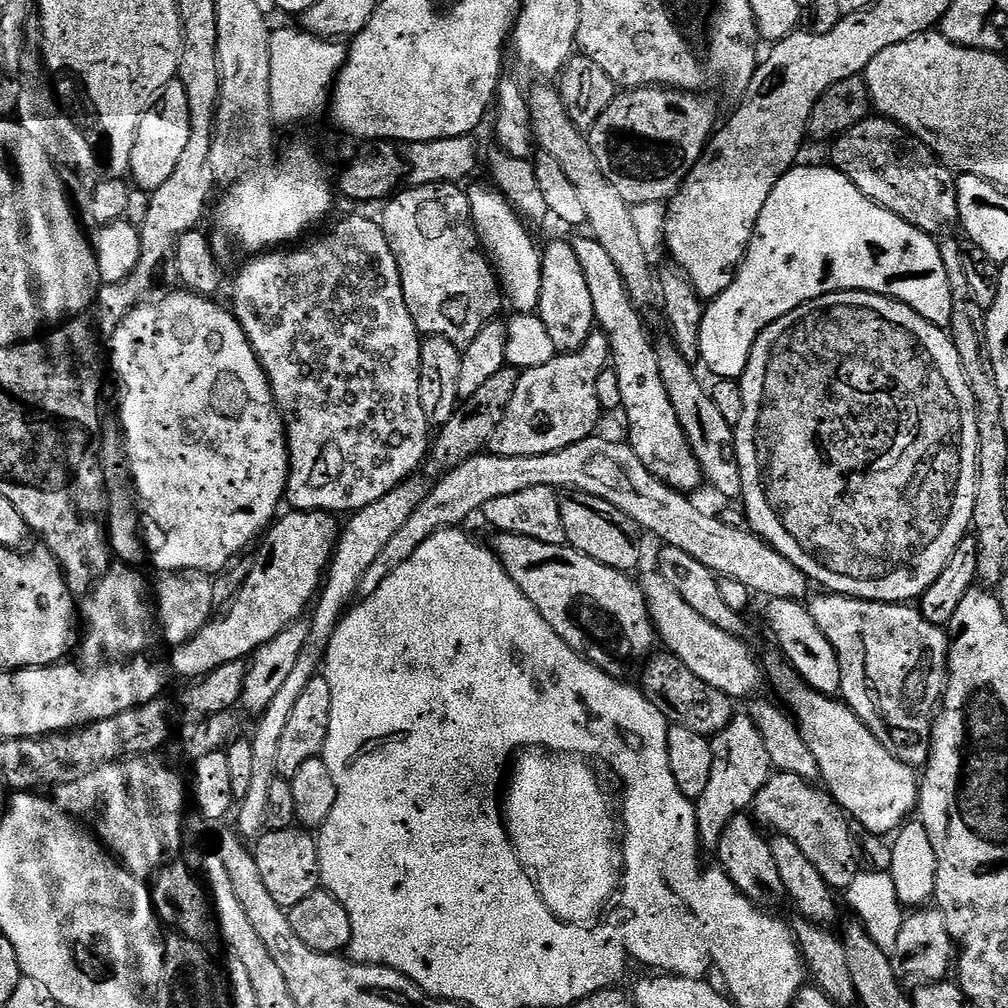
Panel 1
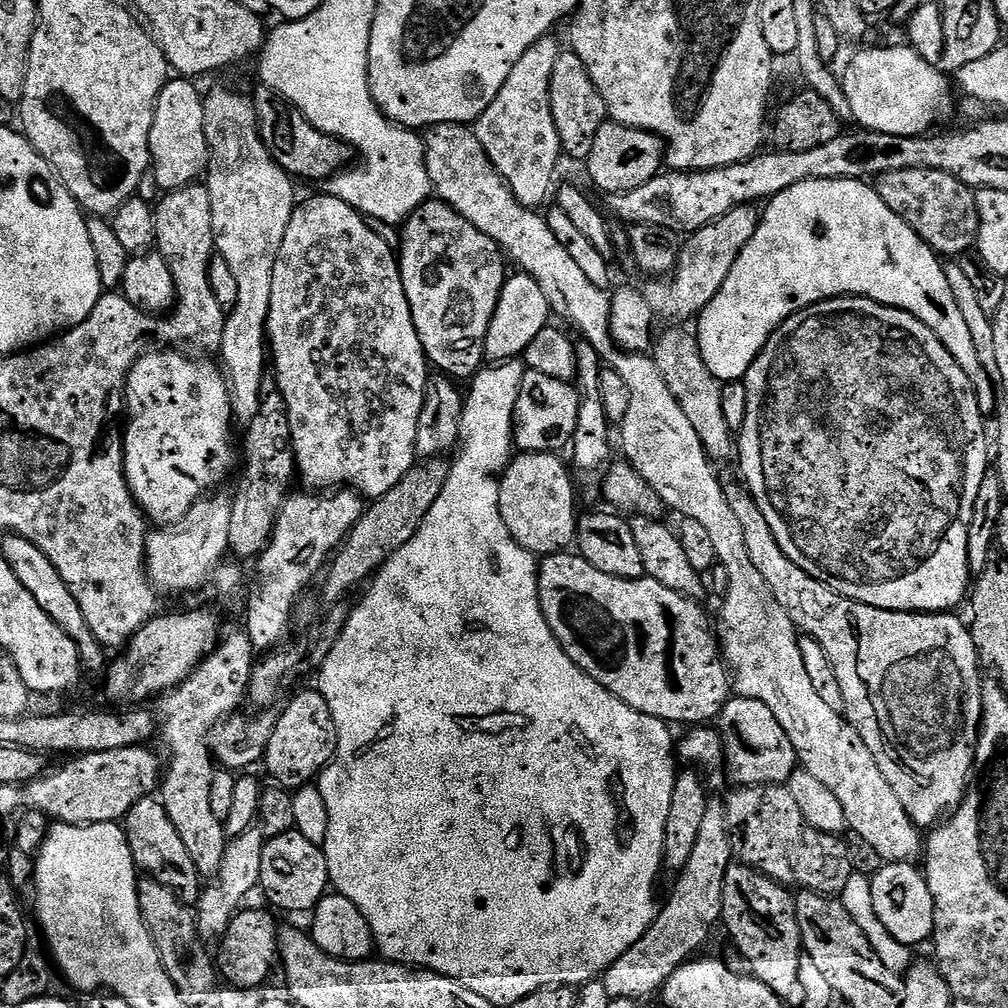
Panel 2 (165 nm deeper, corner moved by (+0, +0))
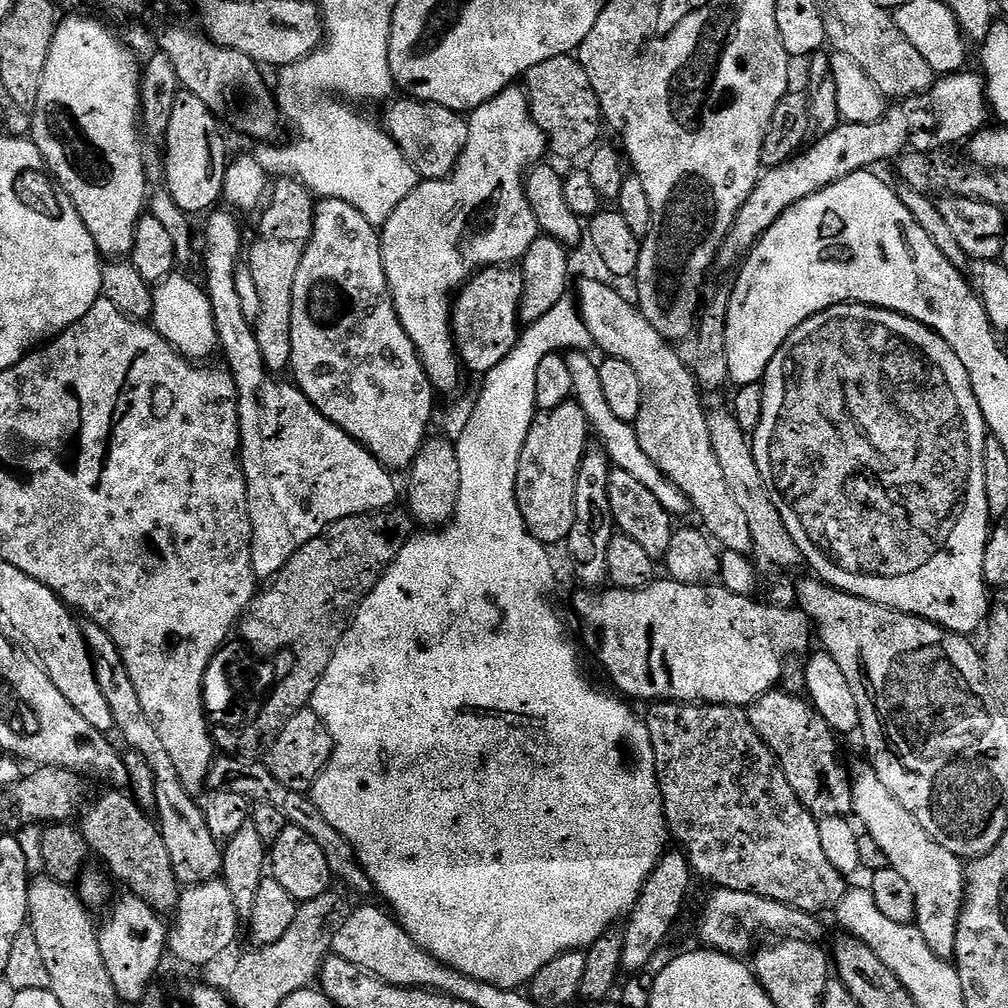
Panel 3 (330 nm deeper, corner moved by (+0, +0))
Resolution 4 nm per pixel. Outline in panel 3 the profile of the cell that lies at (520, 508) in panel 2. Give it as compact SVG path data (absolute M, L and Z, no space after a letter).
M569 402L549 412L540 412L526 434L516 471L516 506L529 535L538 543L553 546L568 535L572 499L580 463L585 458L590 425L582 406Z

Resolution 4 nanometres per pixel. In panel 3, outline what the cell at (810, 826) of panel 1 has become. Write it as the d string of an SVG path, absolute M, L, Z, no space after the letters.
M656 702L651 705L648 712L648 740L652 743L652 752L656 755L656 780L660 783L658 795L660 803L664 806L664 821L668 824L668 830L673 841L677 840L679 847L688 858L688 867L692 869L697 877L700 876L706 883L712 884L713 889L725 888L735 892L749 892L754 896L761 896L774 902L782 902L791 908L797 908L799 912L809 914L821 914L827 910L835 909L840 902L840 897L846 891L845 881L840 873L830 866L826 854L822 850L819 840L819 829L815 823L803 824L796 820L793 824L788 824L788 800L790 796L783 787L776 785L777 769L771 768L768 764L760 761L760 756L751 748L744 744L744 740L753 739L754 733L746 723L745 717L735 708L723 706L681 706L671 702Z

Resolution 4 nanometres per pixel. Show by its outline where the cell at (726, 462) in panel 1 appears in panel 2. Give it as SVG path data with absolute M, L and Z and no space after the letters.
M730 482L724 484L726 499L730 502L730 507L734 510L735 517L739 519L739 524L742 525L743 537L746 538L747 551L750 554L750 562L754 562L755 568L762 574L762 578L766 578L766 586L770 586L774 598L778 598L782 610L786 610L786 614L790 614L790 618L795 622L797 629L803 635L815 638L818 646L822 646L822 650L826 650L826 654L834 666L834 674L838 678L838 682L845 690L848 690L844 694L843 715L847 717L852 727L856 729L856 733L864 739L866 746L870 746L874 758L880 764L882 774L886 774L890 786L894 786L894 794L898 794L898 802L902 802L909 820L921 830L931 829L945 813L949 810L955 810L963 804L965 795L970 788L970 781L974 776L976 743L980 741L980 720L984 717L984 711L982 710L982 694L984 693L984 689L982 687L982 675L980 676L982 665L979 656L976 655L971 627L965 621L963 624L956 617L956 614L891 612L890 610L882 610L874 606L859 604L856 600L838 595L837 592L830 590L825 584L818 582L810 574L806 574L806 570L802 570L797 564L790 562L790 558L786 558L782 546L778 546L778 542L774 538L774 530L770 530L770 522L766 522L766 512L761 510L756 499L752 497L751 492L745 490L741 485L740 488L736 484L730 484Z

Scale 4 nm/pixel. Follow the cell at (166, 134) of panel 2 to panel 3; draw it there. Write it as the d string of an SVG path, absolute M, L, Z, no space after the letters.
M187 94L177 95L170 114L168 135L162 141L162 180L168 183L166 191L174 202L189 214L207 213L215 209L222 196L224 171L229 161L224 160L224 140L216 129L216 120L217 117L198 98Z

